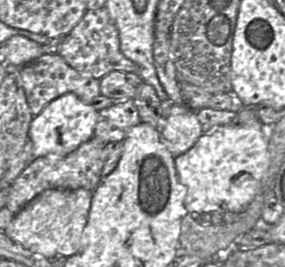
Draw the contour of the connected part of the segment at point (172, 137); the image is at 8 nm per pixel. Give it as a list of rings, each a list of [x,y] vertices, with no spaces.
[[[174,104],[170,115],[163,121],[161,137],[174,158],[191,149],[203,134],[196,113],[184,104]]]

